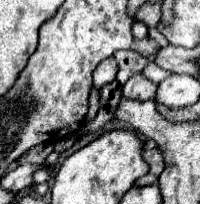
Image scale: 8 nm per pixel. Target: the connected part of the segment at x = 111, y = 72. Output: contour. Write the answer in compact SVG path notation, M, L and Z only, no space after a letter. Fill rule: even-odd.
M106 58L100 62L100 66L94 70L94 86L100 90L102 86L110 84L116 78L118 72L118 64L114 58Z

